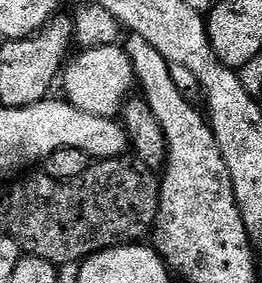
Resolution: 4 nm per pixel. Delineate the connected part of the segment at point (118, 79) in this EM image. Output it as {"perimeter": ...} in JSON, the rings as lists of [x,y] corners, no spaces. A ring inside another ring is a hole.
{"perimeter":[[[119,44],[98,45],[83,50],[84,54],[73,60],[63,70],[62,85],[68,104],[76,105],[82,111],[97,113],[103,117],[112,117],[124,105],[126,98],[133,92],[132,83],[137,80],[136,70],[133,68],[132,59],[127,48]]]}

